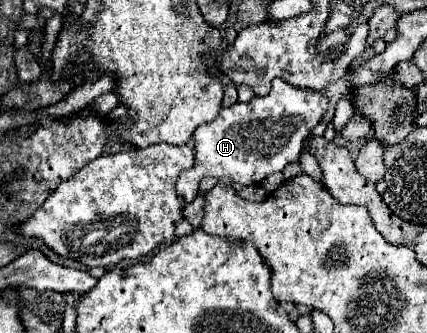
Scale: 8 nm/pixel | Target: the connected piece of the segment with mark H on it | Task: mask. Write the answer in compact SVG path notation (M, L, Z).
M274 78L272 90L266 96L254 96L248 103L222 108L216 120L202 124L194 132L194 168L184 170L178 178L178 194L192 202L198 192L198 182L206 176L232 180L238 184L260 184L266 176L282 172L302 152L304 138L322 120L328 110L328 98L322 92L294 88L288 82Z

